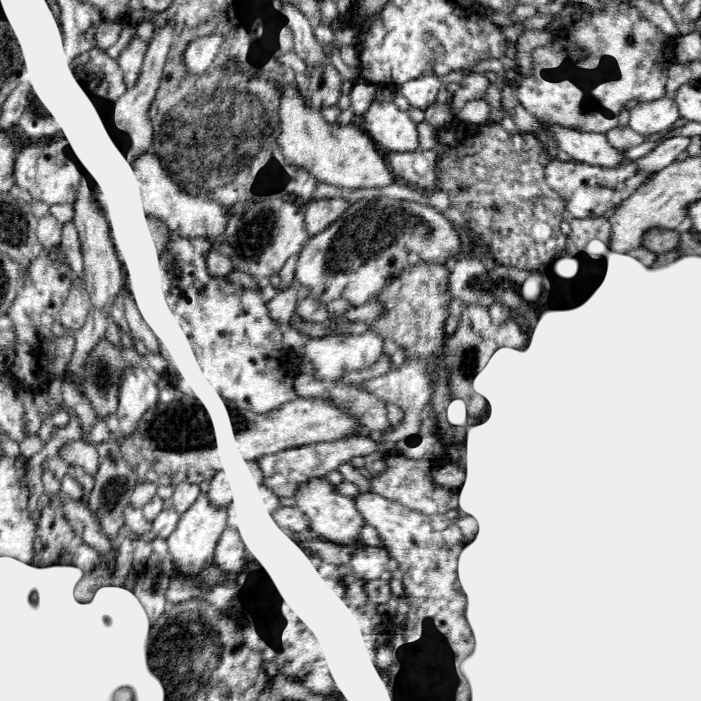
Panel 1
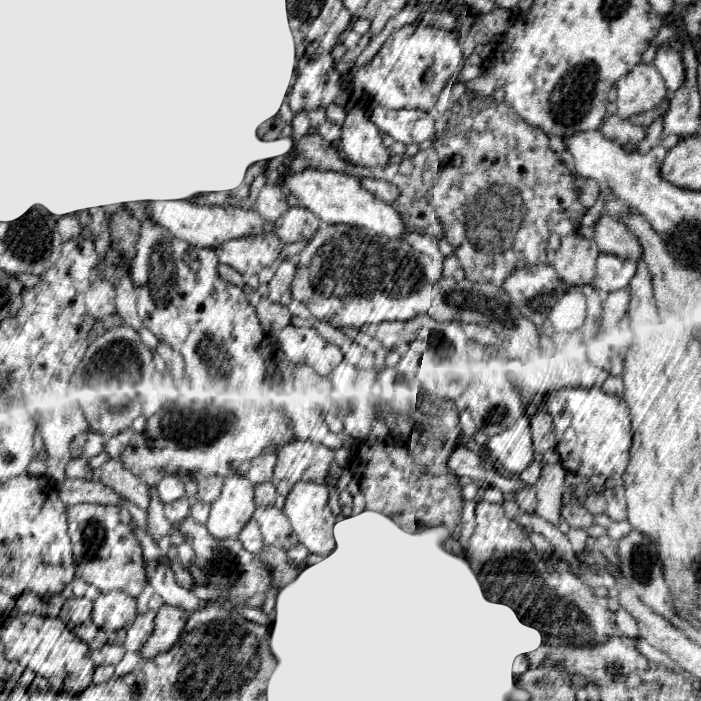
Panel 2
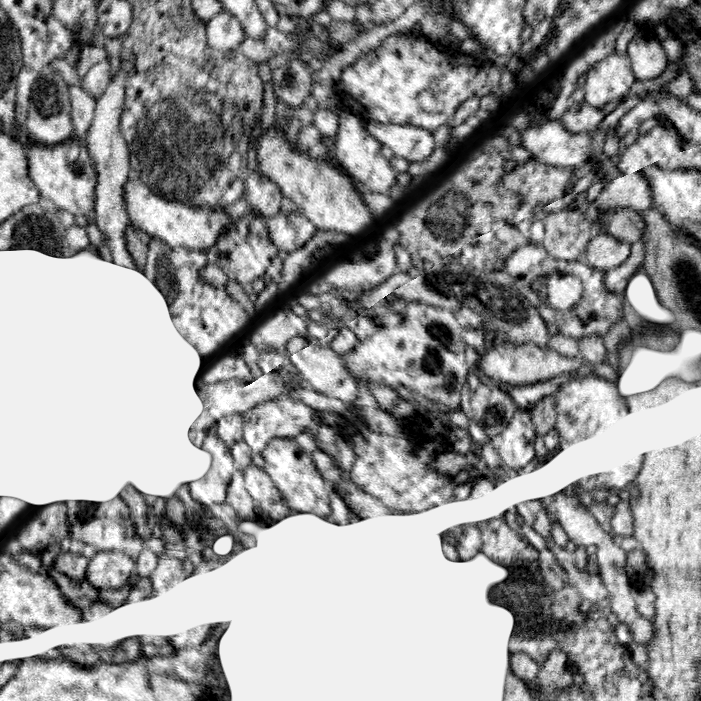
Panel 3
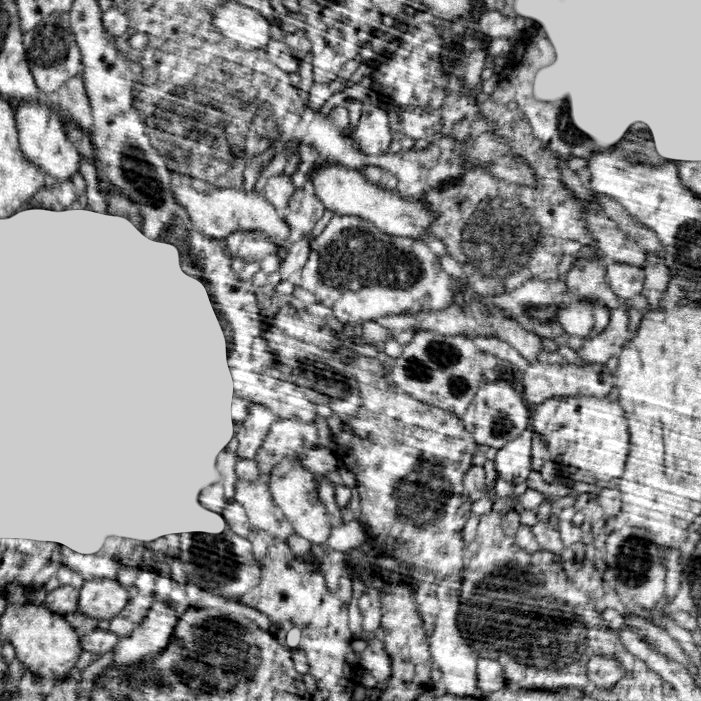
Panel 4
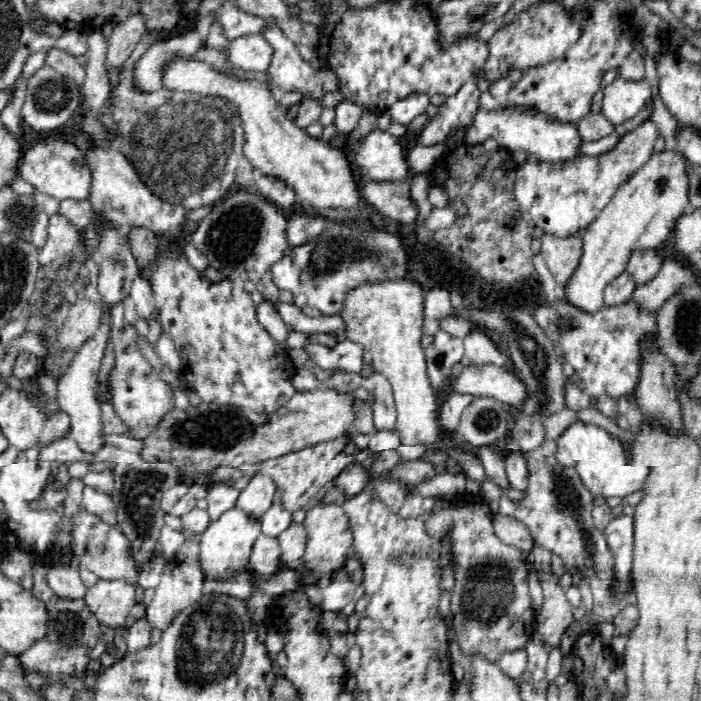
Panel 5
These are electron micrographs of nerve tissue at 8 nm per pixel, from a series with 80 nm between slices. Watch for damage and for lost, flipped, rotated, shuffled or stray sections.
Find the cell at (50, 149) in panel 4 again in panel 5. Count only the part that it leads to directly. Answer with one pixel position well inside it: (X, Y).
(58, 168)

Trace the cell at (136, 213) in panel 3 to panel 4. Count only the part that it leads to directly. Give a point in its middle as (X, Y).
(225, 212)

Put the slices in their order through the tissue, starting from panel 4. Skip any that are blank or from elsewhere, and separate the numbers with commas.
4, 2, 3, 1, 5

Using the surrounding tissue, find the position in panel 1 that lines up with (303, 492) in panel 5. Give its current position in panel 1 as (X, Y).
(292, 485)

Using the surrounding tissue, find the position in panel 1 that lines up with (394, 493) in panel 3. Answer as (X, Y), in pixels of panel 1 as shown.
(420, 502)

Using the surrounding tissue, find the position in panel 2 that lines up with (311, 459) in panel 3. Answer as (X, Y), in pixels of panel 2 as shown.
(330, 502)

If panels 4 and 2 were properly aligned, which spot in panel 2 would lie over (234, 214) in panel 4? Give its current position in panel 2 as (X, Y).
(223, 226)

